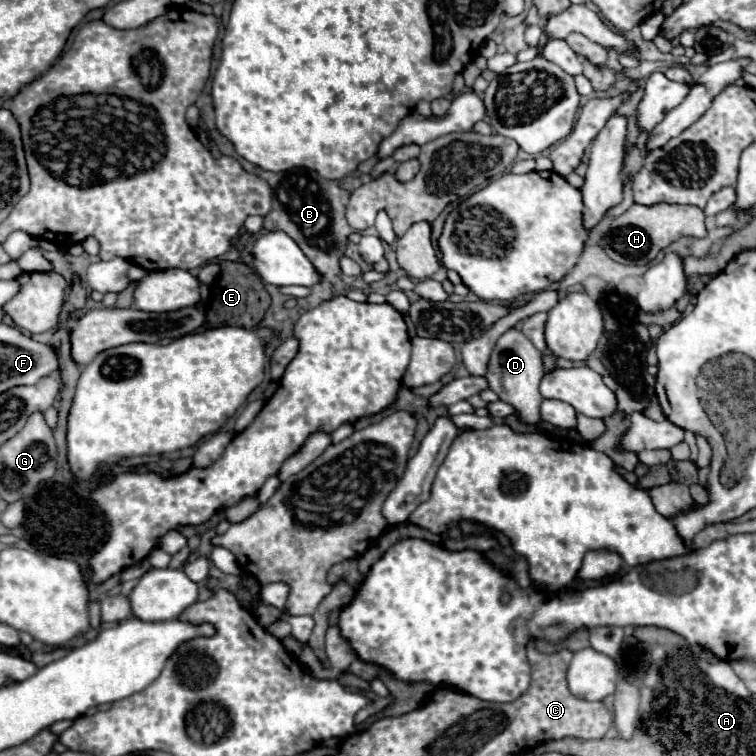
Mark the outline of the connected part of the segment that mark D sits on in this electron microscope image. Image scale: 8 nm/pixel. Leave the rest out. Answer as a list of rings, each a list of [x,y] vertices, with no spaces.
[[[510,329],[506,331],[498,341],[488,361],[486,381],[488,387],[498,395],[500,401],[510,403],[518,415],[518,419],[526,425],[538,425],[540,423],[540,403],[542,395],[538,391],[538,383],[544,375],[544,363],[542,363],[542,351],[538,351],[524,335],[522,331]]]

